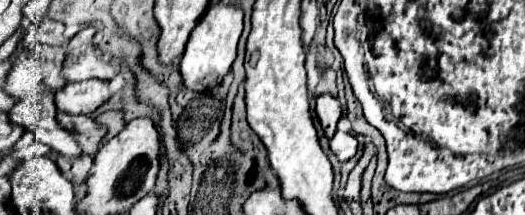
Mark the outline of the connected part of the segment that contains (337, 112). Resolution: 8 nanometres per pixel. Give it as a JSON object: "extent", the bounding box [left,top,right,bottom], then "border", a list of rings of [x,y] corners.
{"extent":[316,94,342,138],"border":[[[322,94],[322,96],[318,96],[316,114],[318,114],[318,118],[320,118],[320,124],[322,124],[324,132],[326,132],[326,136],[332,138],[334,132],[336,132],[336,122],[338,122],[340,116],[342,116],[342,106],[340,106],[338,98],[332,96],[332,94]]]}

